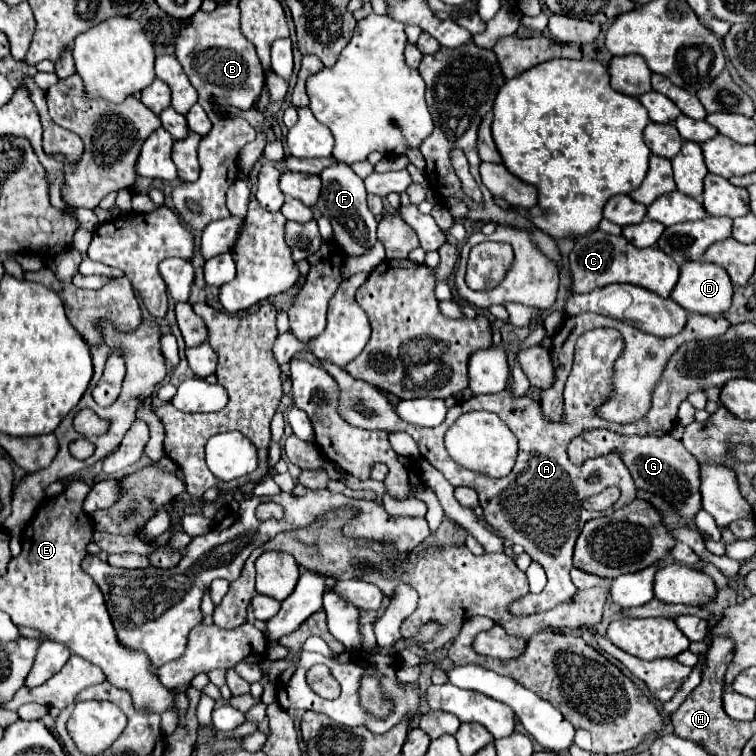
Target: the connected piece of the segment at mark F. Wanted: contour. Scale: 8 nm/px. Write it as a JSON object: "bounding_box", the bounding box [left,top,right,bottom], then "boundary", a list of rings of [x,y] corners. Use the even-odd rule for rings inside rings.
{"bounding_box":[316,162,376,256],"boundary":[[[336,162],[324,168],[320,172],[320,180],[322,180],[322,192],[320,192],[316,206],[322,212],[322,216],[330,220],[336,232],[336,242],[350,256],[364,254],[370,248],[370,244],[376,242],[376,220],[366,206],[364,180],[344,162]]]}

